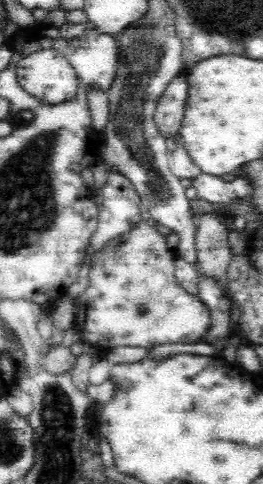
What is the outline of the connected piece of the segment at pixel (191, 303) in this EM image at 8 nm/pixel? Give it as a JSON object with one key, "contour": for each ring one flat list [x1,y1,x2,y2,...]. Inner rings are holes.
{"contour":[[136,219,133,221,131,230,125,232,122,235,116,236,113,240,109,240,101,250,93,250,91,256,91,268,89,270,88,276,89,281,85,291,75,298,74,305,77,310,74,317,74,330,79,333,79,336,83,341,96,346,98,351,105,355,115,348,120,346,133,346,133,348,144,348,147,350,153,349,154,346,159,346,161,344,198,344,202,343,203,336,207,334,209,327,211,326,210,310,207,305,195,294,191,293,188,288,183,288,176,279,175,276,175,261,177,259,177,251,167,247,165,236,158,233,153,226,144,224,141,219]]}

